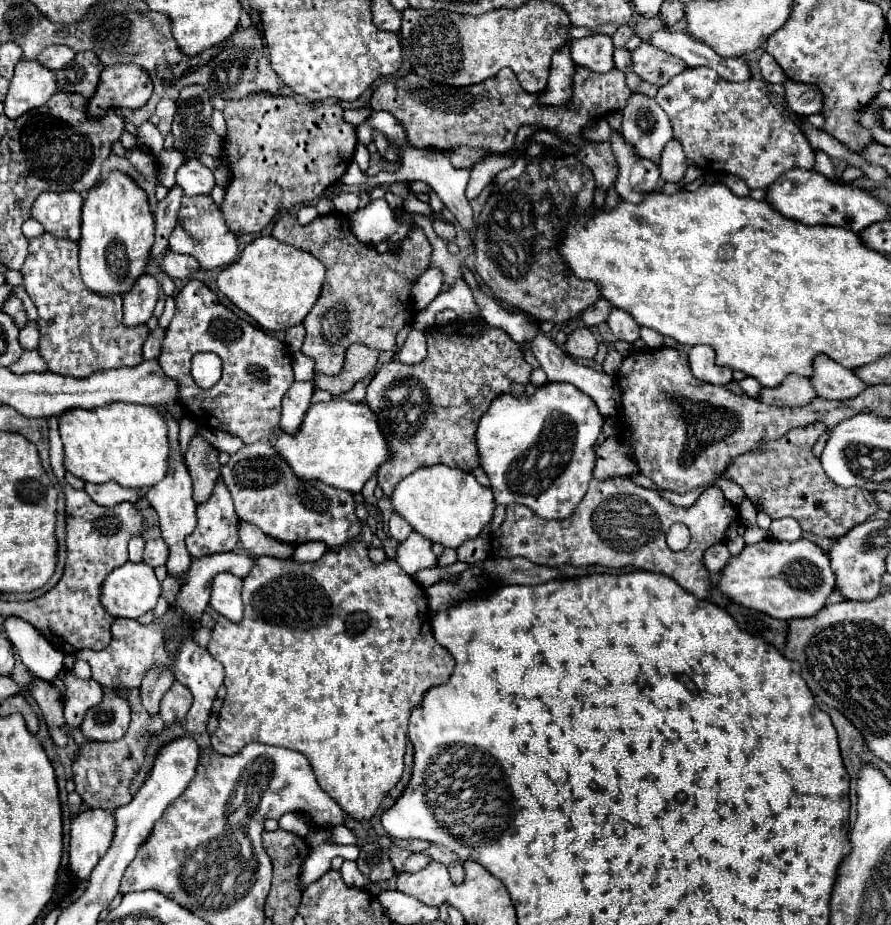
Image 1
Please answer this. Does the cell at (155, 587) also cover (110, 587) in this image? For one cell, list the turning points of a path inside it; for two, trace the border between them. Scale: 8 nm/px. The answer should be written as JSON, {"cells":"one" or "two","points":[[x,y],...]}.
{"cells":"one","points":[[120,590]]}

